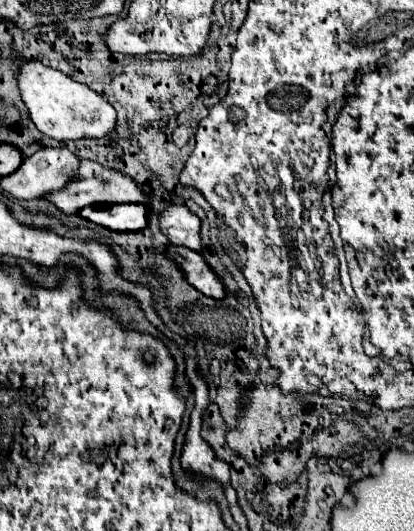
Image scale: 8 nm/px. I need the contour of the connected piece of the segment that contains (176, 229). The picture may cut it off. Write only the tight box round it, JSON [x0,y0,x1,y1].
[160,205,200,251]

